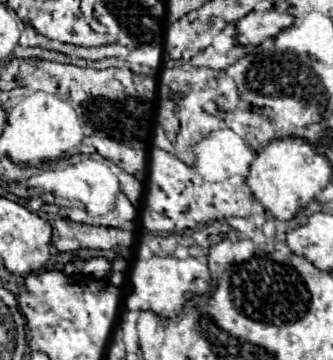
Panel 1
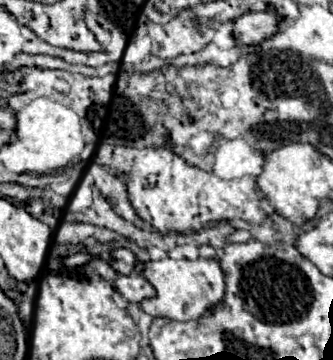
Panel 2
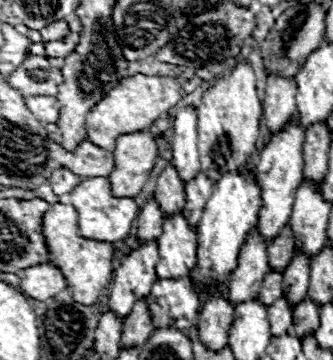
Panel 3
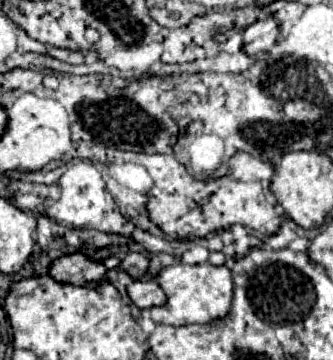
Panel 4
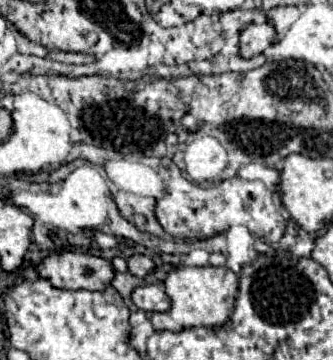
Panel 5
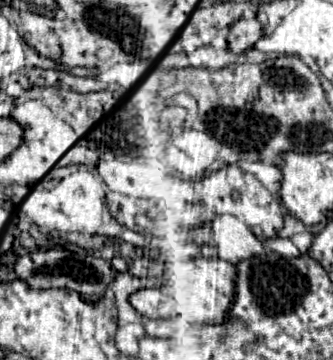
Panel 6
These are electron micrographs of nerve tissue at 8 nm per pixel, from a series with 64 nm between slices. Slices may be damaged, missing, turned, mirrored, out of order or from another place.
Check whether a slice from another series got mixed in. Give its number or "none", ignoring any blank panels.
3

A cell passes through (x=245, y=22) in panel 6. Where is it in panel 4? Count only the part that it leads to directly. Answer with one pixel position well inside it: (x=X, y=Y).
(x=260, y=36)

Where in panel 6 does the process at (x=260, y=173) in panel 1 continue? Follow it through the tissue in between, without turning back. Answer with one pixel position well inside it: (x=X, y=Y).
(x=313, y=183)

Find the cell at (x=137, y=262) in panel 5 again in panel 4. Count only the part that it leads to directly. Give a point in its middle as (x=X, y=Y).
(x=136, y=265)

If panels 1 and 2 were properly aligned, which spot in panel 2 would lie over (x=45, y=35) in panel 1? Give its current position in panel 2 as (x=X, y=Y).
(x=46, y=38)

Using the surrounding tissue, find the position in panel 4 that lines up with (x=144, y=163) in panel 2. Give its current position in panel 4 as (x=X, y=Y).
(x=152, y=167)

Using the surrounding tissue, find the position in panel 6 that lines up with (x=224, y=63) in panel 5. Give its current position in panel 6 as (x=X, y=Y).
(x=217, y=54)

